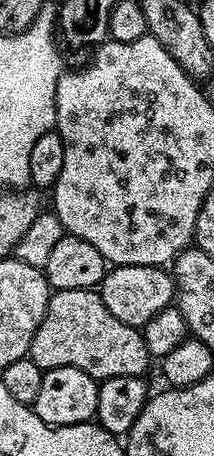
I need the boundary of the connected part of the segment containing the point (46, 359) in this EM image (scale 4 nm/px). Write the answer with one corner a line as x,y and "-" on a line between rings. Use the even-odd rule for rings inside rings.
65,289
52,294
49,305
45,309
45,317
31,342
29,357
43,371
58,367
72,367
89,373
97,381
130,375
146,376
147,366
153,363
153,357
143,340
142,330
125,325
125,321
117,321
117,317
109,313
105,301
101,301
99,292
95,289

